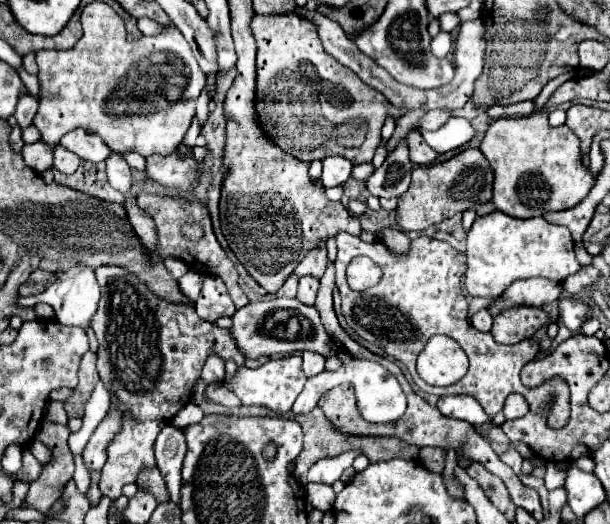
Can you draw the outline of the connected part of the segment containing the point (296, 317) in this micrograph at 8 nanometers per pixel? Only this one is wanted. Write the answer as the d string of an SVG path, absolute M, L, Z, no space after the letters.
M289 298L259 300L245 304L233 316L231 334L235 336L239 348L245 352L247 358L257 358L263 354L301 354L307 350L321 354L323 358L331 358L337 354L337 344L331 336L327 336L327 330L323 328L315 306L307 306L299 300Z

